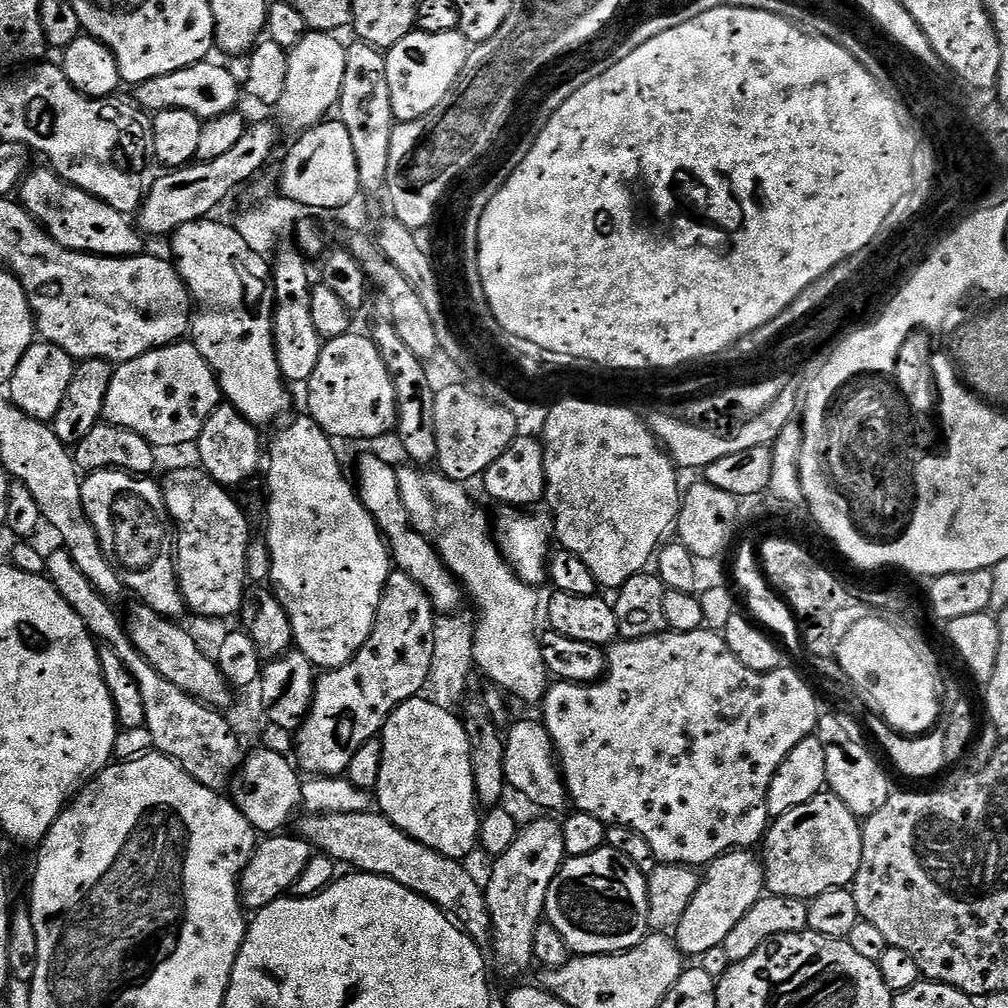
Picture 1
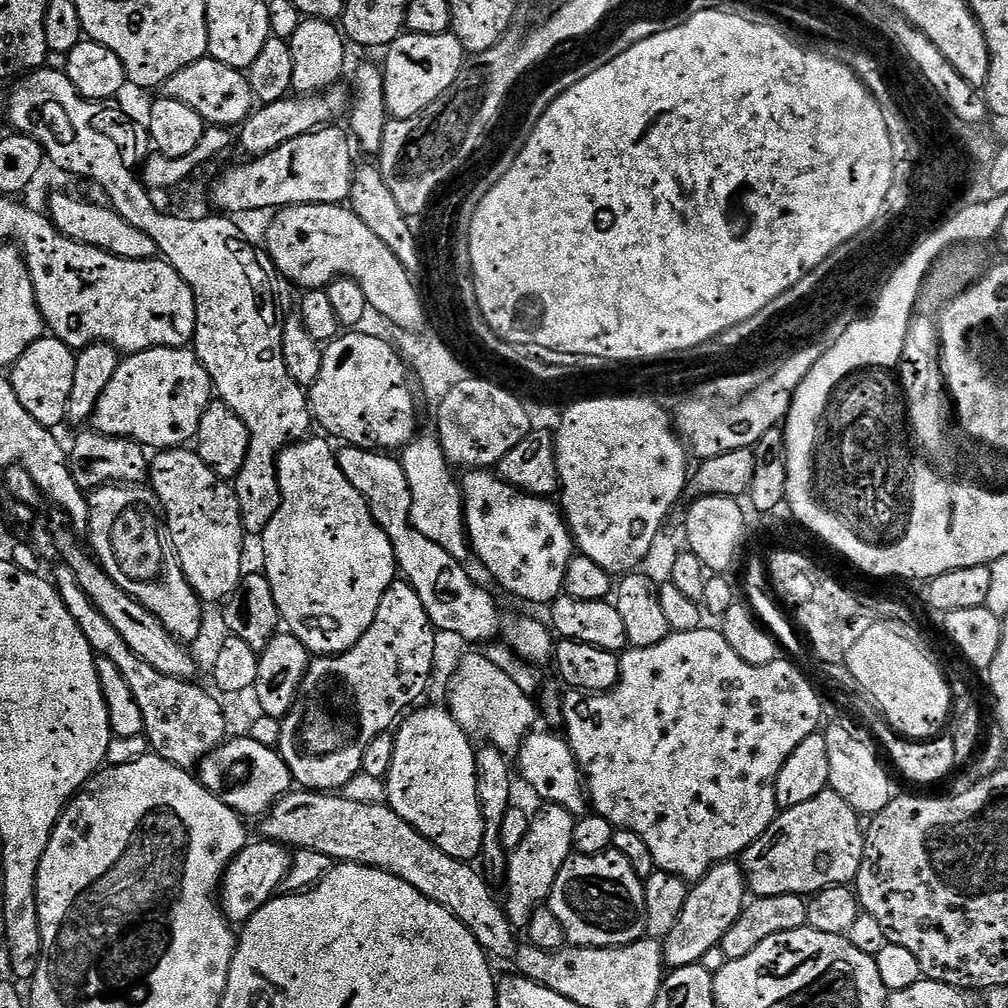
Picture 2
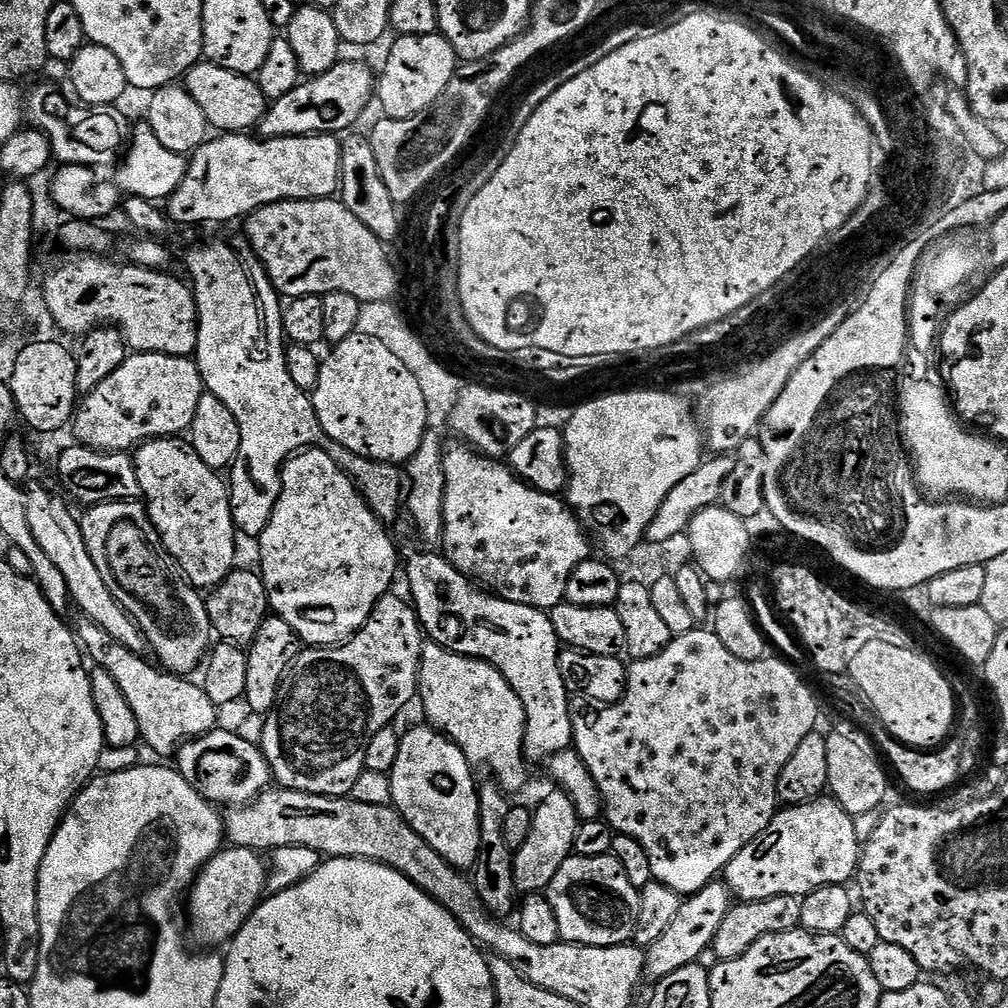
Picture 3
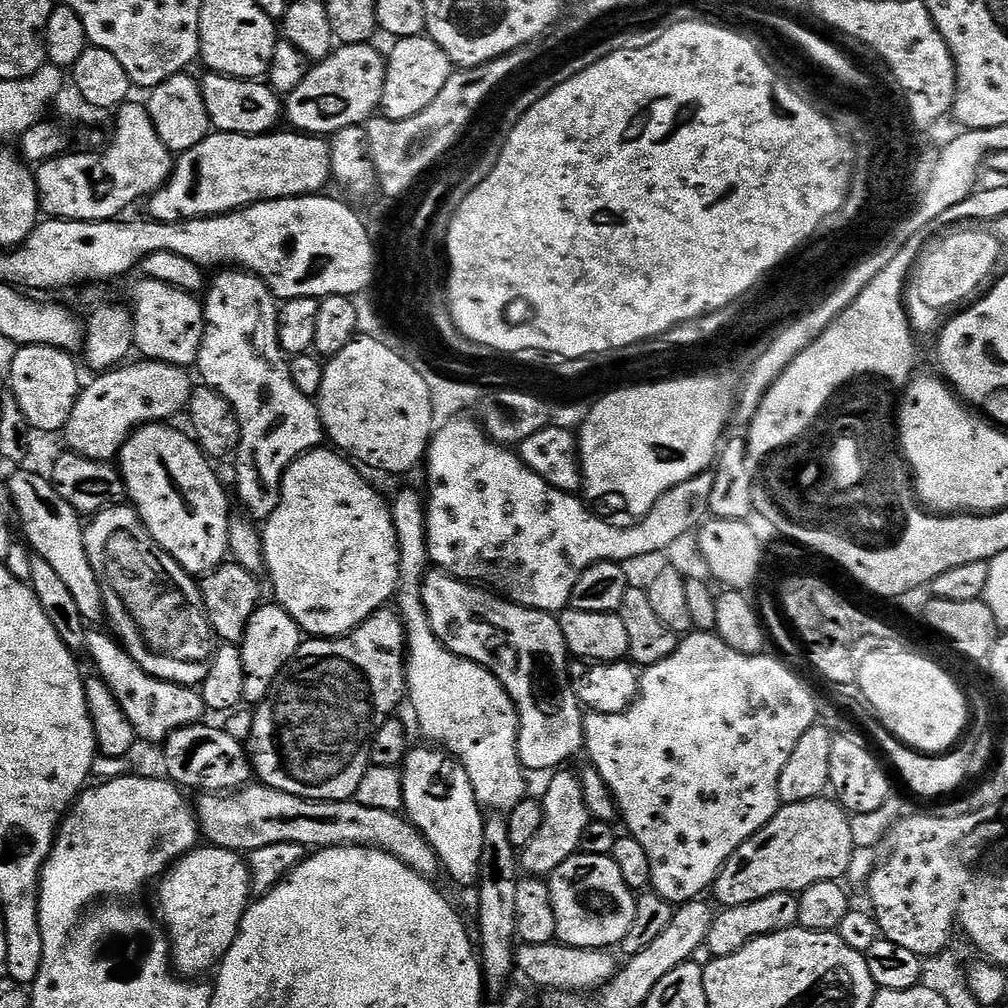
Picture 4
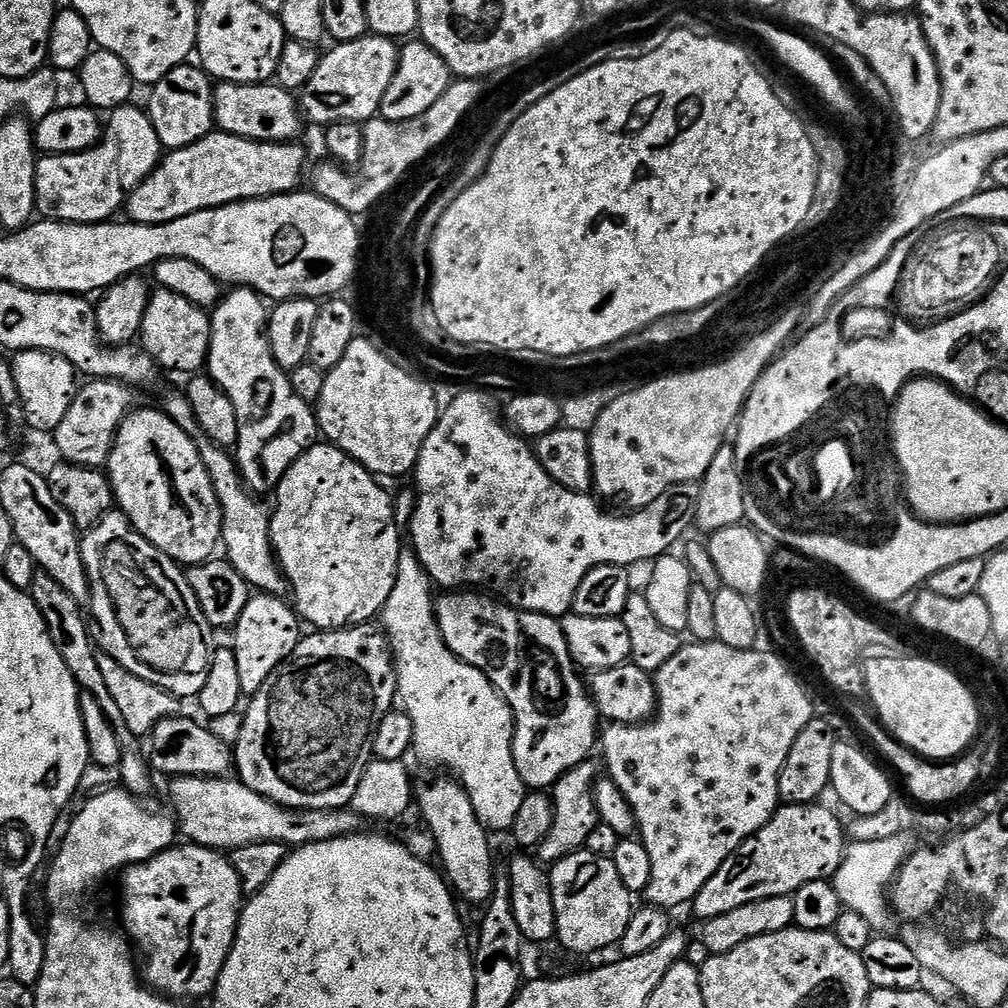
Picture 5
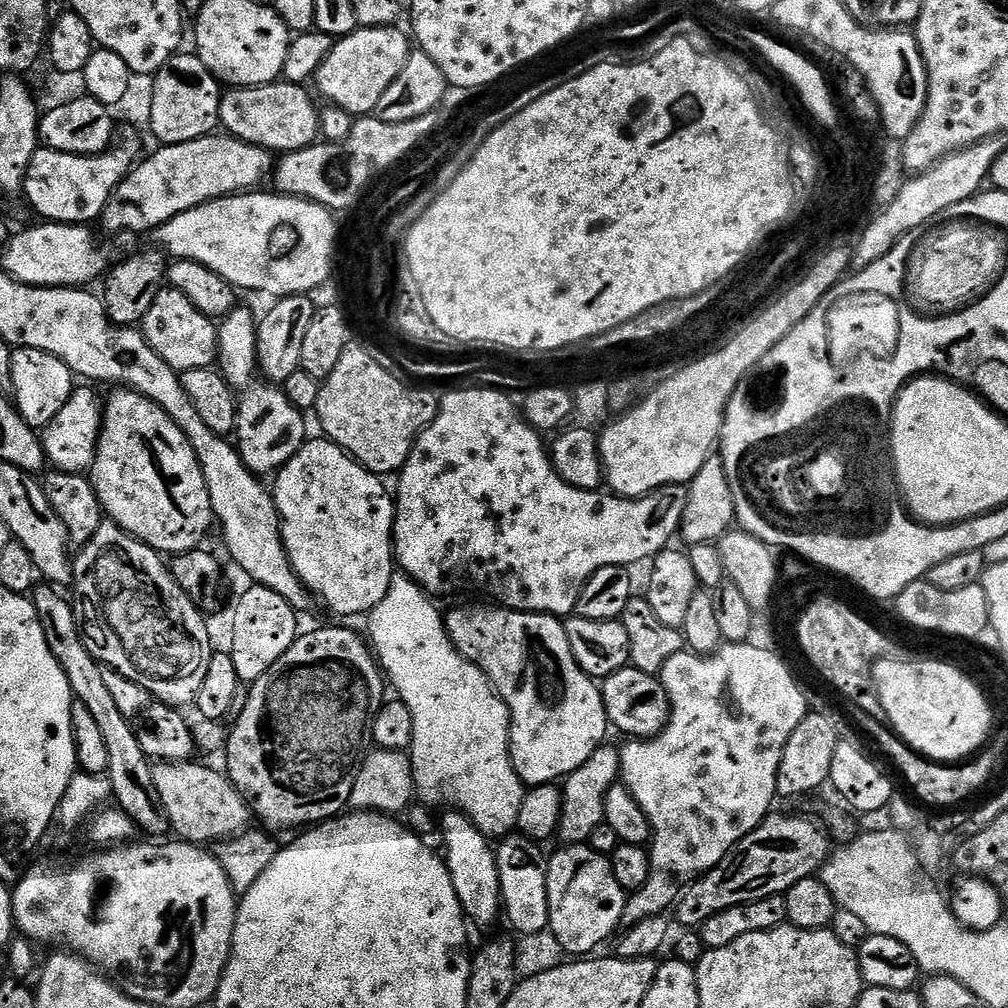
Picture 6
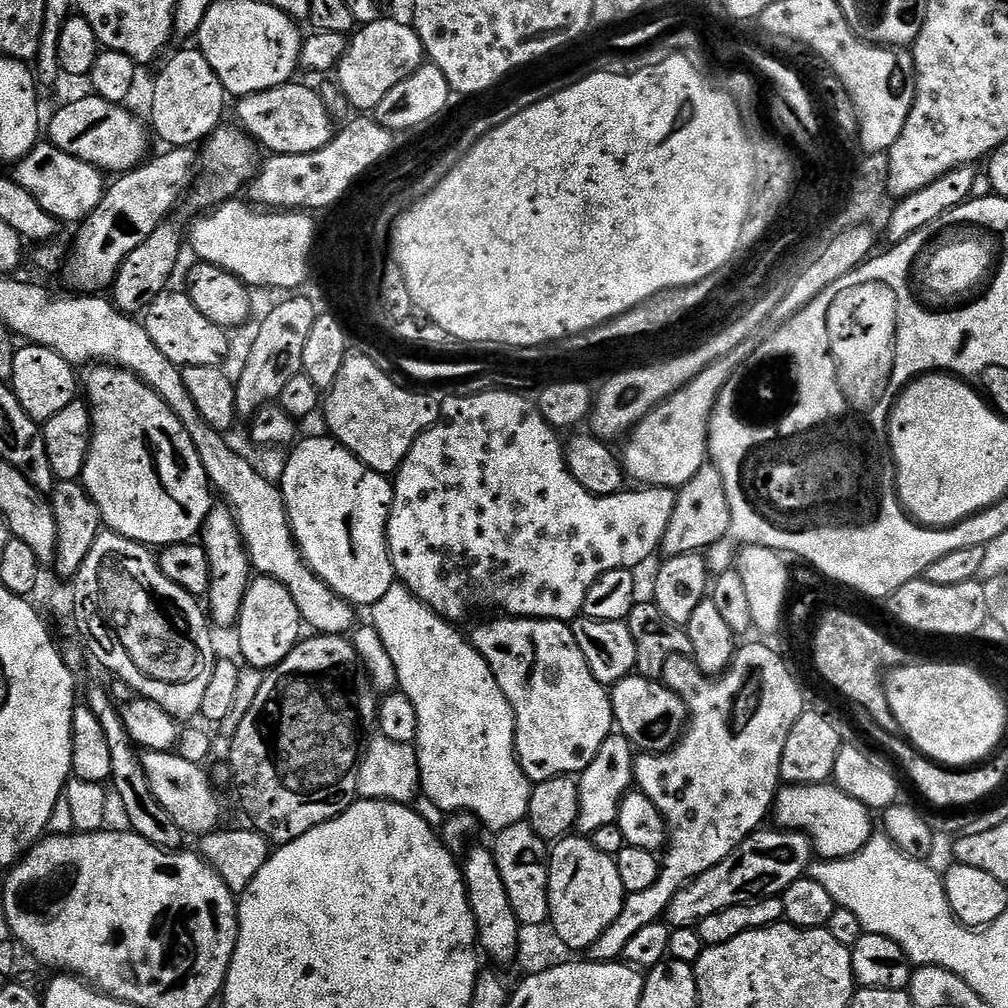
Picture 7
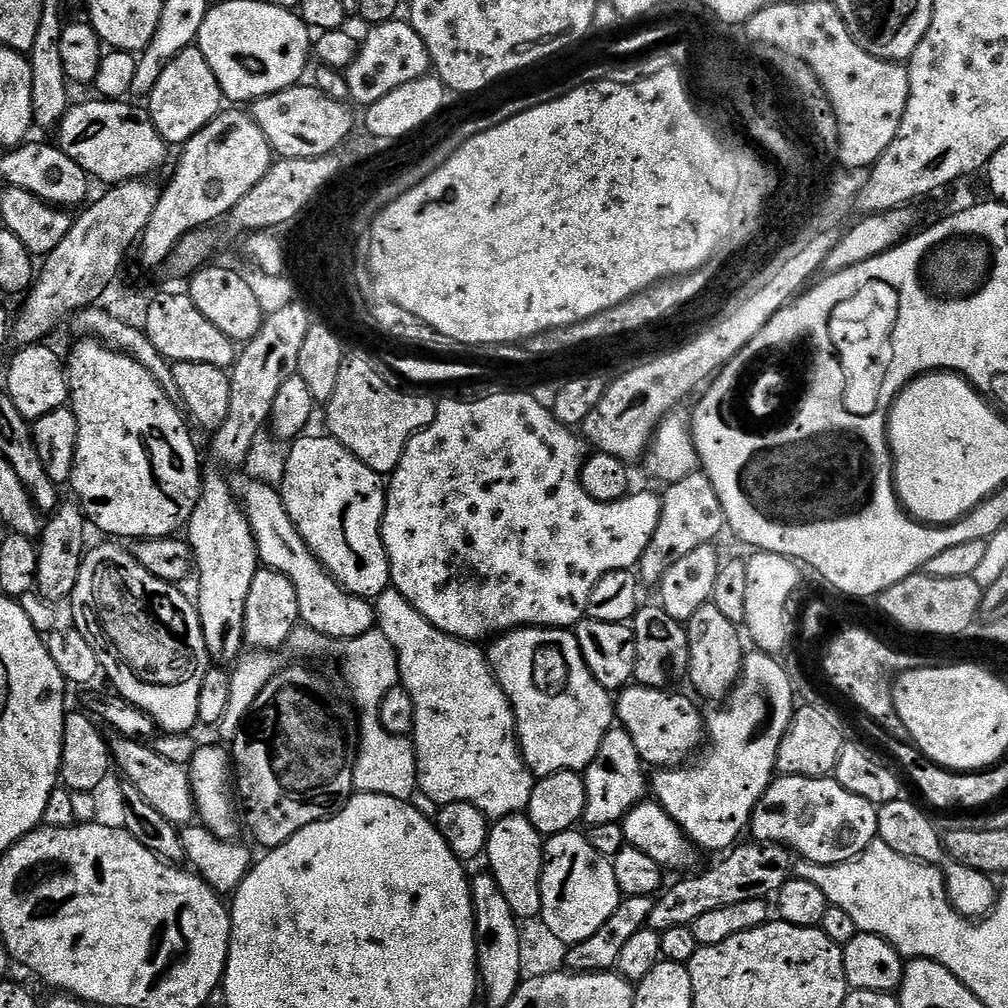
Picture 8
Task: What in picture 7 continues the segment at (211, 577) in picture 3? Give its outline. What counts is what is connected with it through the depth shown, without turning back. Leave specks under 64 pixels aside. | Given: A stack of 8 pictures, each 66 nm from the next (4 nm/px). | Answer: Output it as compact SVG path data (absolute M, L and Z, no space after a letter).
M101 363L85 372L88 373L82 376L82 392L92 414L92 439L88 441L82 483L94 506L98 506L101 521L119 536L156 550L195 541L201 535L209 509L214 506L214 493L186 426L132 372Z

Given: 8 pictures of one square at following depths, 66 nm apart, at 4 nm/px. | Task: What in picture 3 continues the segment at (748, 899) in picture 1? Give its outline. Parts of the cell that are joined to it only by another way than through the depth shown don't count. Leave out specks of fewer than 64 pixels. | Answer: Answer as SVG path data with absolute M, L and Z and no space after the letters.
M713 882L698 890L692 896L687 897L681 903L674 922L670 922L666 934L658 938L646 949L644 957L644 971L649 981L655 982L666 978L666 974L674 974L674 970L682 970L682 966L697 963L702 954L712 946L714 934L718 934L718 926L722 926L722 918L732 908L734 897L729 891L727 883Z

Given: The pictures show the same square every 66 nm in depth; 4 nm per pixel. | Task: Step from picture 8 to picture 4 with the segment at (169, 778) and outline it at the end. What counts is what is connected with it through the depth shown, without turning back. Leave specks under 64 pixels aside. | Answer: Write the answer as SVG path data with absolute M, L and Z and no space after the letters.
M259 782L249 783L247 786L235 792L206 792L197 795L197 800L194 800L194 811L198 821L198 827L202 833L203 839L209 845L225 848L231 852L239 852L247 854L258 850L258 846L274 846L278 842L294 842L295 844L304 844L310 850L319 850L321 848L337 848L343 844L363 844L370 848L381 848L383 852L388 852L394 858L398 858L406 866L410 866L417 872L419 876L426 876L429 878L435 877L435 872L441 871L440 859L436 857L436 851L430 846L430 842L426 842L423 834L412 825L411 820L405 818L400 812L391 812L390 810L374 810L374 806L362 806L355 798L350 800L307 800L306 798L298 798L294 794L286 794L282 790L274 790L268 788L265 784Z

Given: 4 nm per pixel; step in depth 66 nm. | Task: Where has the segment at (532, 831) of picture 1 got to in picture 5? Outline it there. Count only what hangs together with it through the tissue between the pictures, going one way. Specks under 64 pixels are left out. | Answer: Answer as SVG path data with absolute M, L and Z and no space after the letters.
M589 758L574 766L574 770L566 770L562 778L552 785L550 795L554 806L554 826L550 826L550 834L540 843L538 856L545 865L551 866L556 861L566 858L571 852L579 852L584 847L590 830L600 823L600 812L596 808L593 790L597 780L601 779L602 768L595 759Z

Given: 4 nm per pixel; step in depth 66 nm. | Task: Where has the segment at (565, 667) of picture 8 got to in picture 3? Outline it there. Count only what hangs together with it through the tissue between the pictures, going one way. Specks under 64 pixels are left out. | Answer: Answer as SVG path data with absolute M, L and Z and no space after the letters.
M439 551L409 554L408 588L412 591L410 603L416 609L420 627L424 629L431 643L440 644L449 652L457 652L460 656L472 656L475 660L484 660L494 665L506 678L506 682L510 682L518 698L522 698L522 706L526 710L524 754L529 761L544 762L548 757L573 747L573 701L566 690L566 682L562 682L562 670L558 670L562 645L552 625L551 615L545 609L503 600L501 596L477 586L469 577L462 575Z

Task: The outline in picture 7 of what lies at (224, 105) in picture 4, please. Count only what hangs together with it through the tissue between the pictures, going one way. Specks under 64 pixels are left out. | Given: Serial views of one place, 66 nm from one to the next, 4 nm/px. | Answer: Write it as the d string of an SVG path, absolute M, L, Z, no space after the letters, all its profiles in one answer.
M289 82L274 86L270 90L241 96L235 101L236 120L243 131L252 137L261 149L269 148L269 153L314 154L332 141L334 125L319 91L315 87L307 88L304 84Z

